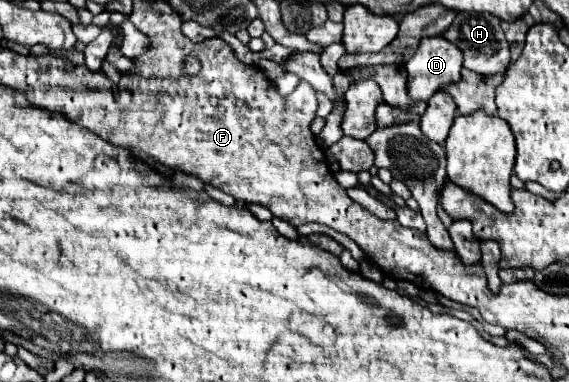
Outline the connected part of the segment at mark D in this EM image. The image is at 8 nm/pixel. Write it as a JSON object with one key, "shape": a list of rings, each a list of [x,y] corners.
{"shape":[[[440,36],[422,38],[416,54],[406,64],[406,70],[410,98],[426,102],[442,86],[458,82],[462,52]]]}

